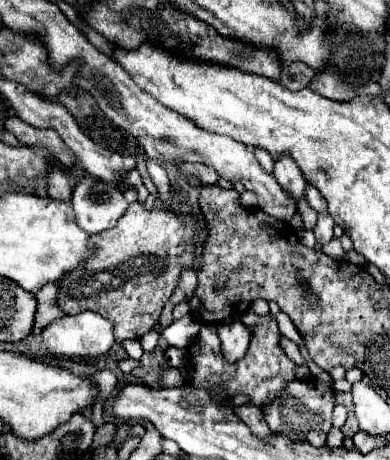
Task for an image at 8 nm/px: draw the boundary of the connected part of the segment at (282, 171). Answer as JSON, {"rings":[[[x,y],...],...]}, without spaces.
{"rings":[[[282,154],[282,158],[274,162],[274,176],[282,184],[282,188],[286,188],[294,196],[294,200],[304,196],[304,176],[288,154]]]}

